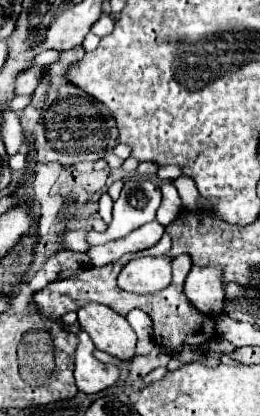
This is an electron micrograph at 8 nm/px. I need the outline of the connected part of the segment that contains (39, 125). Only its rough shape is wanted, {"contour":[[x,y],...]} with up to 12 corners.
{"contour":[[61,52],[23,110],[37,162],[63,166],[117,146],[105,104],[67,80]]}

